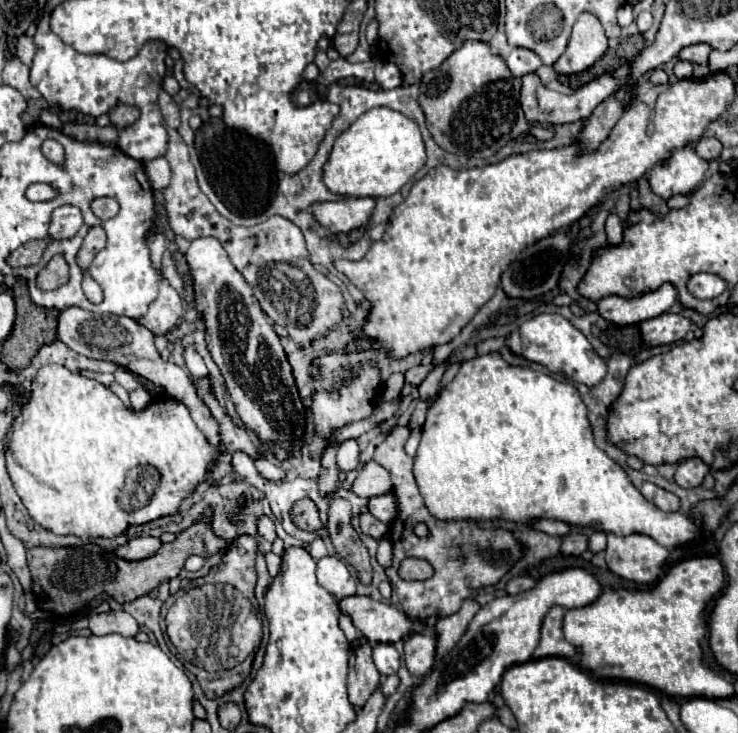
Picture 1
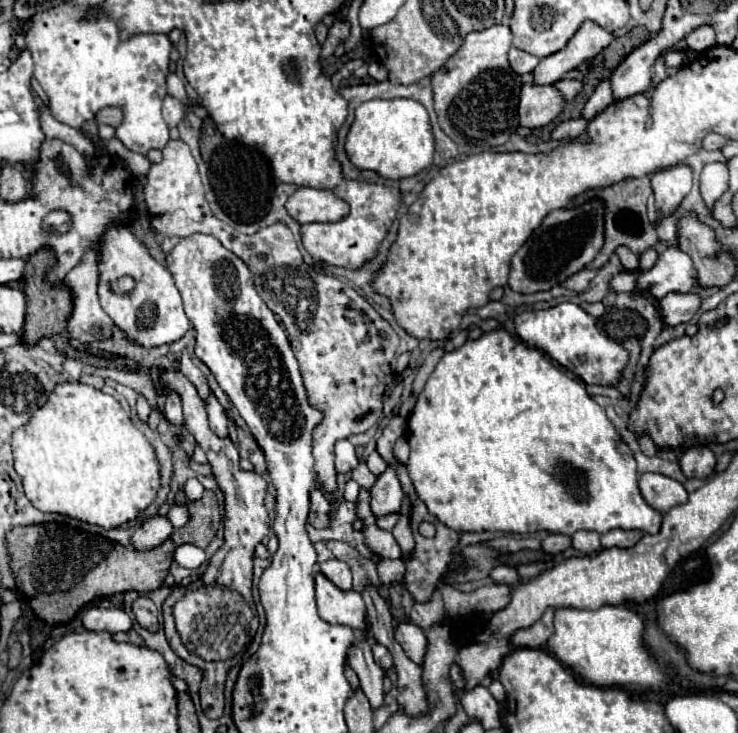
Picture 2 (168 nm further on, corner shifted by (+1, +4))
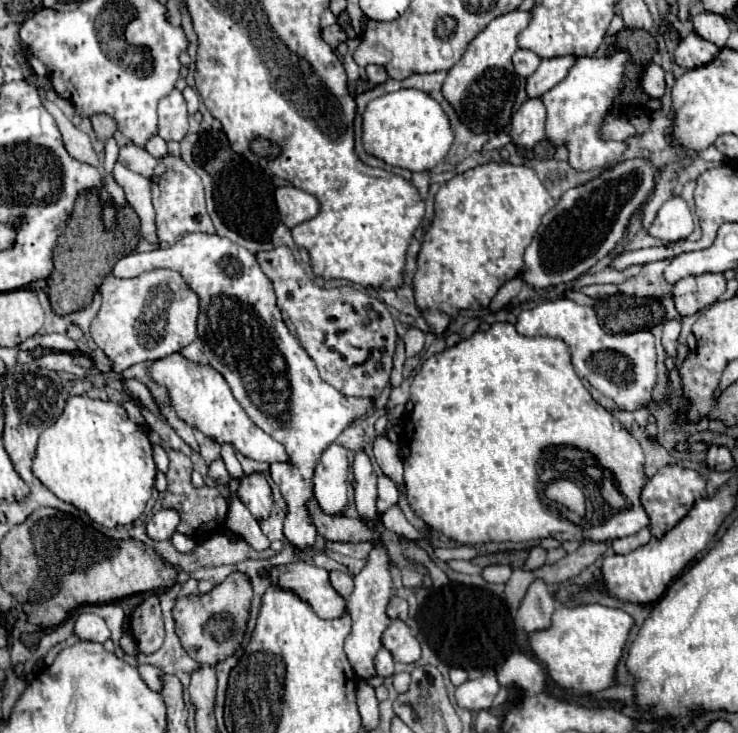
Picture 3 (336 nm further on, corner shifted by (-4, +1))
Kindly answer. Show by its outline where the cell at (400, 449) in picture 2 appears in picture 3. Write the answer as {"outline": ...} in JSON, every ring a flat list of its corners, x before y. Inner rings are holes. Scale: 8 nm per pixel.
{"outline":[[380,475,378,477,378,511,384,513,388,507,396,505,398,497,400,497,400,493,398,493,396,481,392,481,386,475]]}

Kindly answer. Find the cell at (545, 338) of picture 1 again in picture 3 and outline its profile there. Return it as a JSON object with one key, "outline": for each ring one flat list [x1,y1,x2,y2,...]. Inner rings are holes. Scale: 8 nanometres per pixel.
{"outline":[[570,299,542,303,518,315,516,331,524,337,556,337,570,347,572,367,580,379,586,379,606,397,614,399,616,409,634,411,652,401,652,387,656,383,656,351,654,335,650,331,636,331,628,335,606,333,596,319,592,307,576,305]]}

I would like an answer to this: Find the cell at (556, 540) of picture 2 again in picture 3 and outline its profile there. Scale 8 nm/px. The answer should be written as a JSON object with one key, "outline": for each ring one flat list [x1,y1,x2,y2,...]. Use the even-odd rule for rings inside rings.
{"outline":[[532,547,530,549,530,557,528,557,528,561,526,561,526,569,534,569,534,567,540,567,540,565,544,565,546,563,546,555,548,555,548,551,544,549,544,547]]}

